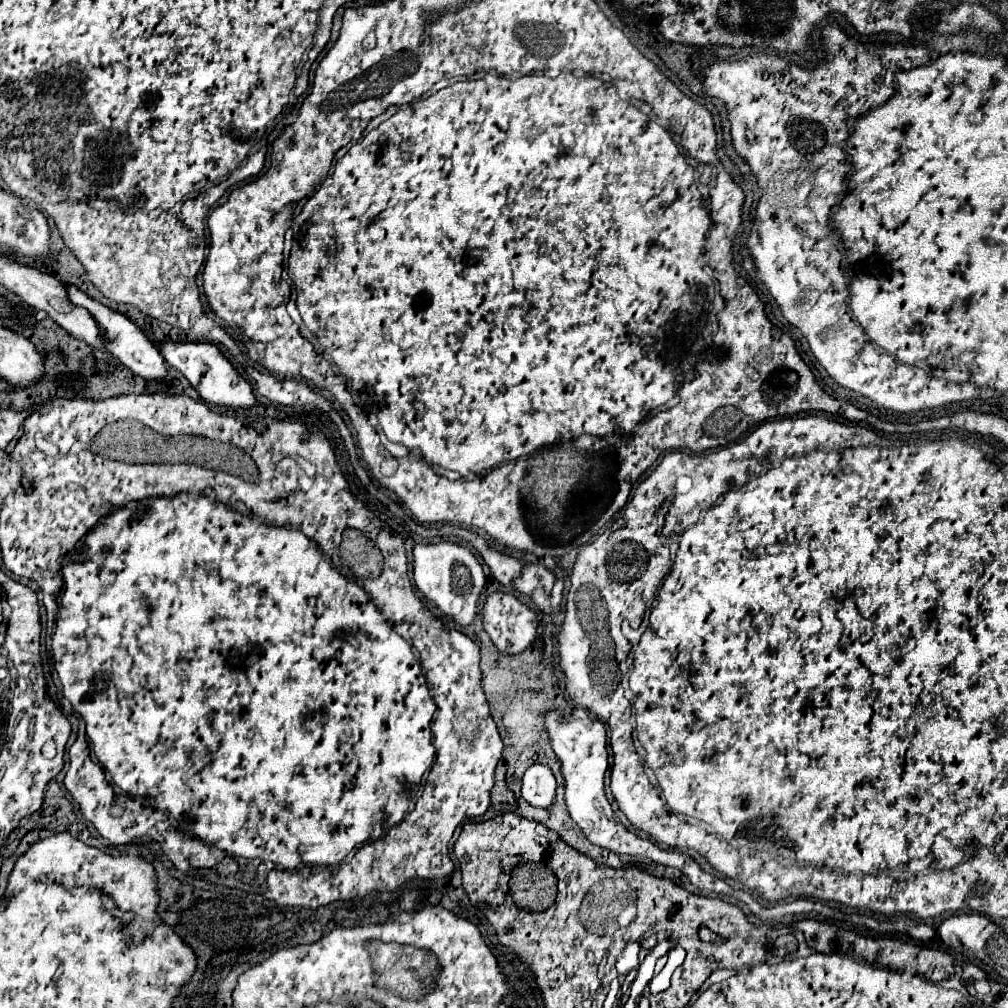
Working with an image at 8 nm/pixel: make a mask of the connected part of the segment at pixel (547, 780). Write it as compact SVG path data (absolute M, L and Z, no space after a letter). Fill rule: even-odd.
M533 764L521 780L521 796L537 808L549 808L555 800L555 776L547 766Z

